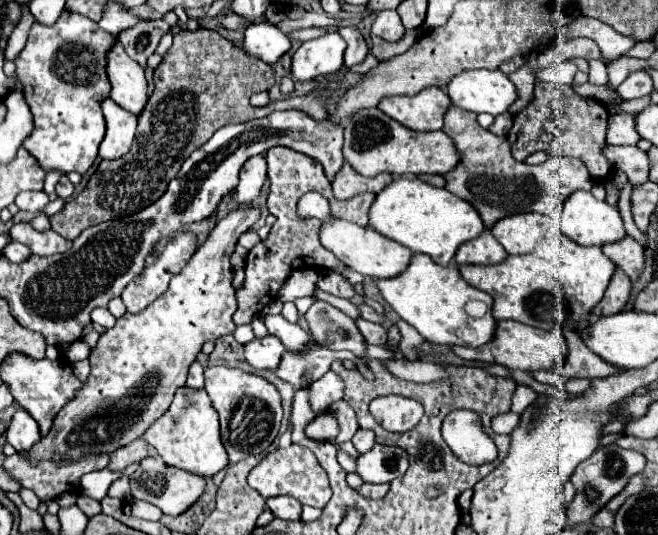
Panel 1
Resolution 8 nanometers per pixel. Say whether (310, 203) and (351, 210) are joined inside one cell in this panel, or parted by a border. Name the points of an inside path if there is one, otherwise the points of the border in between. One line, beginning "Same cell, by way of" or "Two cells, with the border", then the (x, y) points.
Two cells, with the border (331, 210), (331, 216), (333, 218), (348, 220), (349, 222), (354, 222), (355, 224), (364, 227), (367, 227), (369, 225)

